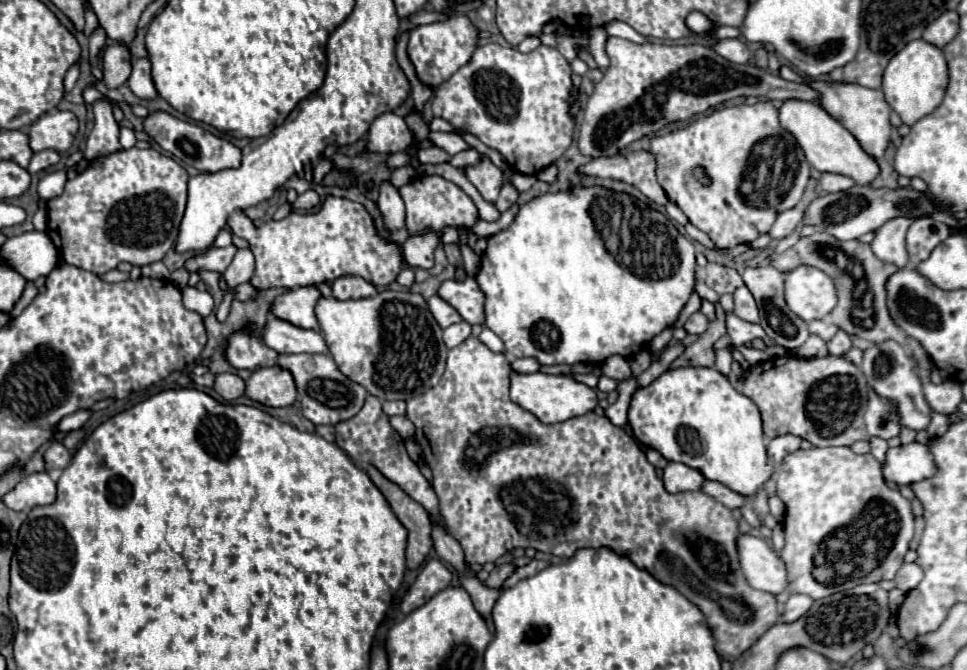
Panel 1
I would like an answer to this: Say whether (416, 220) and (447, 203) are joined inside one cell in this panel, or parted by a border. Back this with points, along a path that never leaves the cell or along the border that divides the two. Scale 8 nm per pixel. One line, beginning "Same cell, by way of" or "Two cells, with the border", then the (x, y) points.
Same cell, by way of (432, 212)

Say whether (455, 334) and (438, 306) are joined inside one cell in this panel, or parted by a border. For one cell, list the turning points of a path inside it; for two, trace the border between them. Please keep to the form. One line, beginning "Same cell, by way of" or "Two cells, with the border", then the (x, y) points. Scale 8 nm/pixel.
Two cells, with the border (443, 330), (445, 330), (447, 327), (450, 327), (451, 325), (454, 325), (455, 323), (459, 323), (459, 321), (462, 320)

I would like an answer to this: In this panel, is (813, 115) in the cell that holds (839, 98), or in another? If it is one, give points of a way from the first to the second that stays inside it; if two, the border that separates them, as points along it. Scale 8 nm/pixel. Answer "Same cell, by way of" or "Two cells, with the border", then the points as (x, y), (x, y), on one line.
Two cells, with the border (817, 101), (833, 119), (839, 121), (847, 131), (853, 134), (853, 137), (859, 141), (859, 145), (871, 157), (876, 158)

